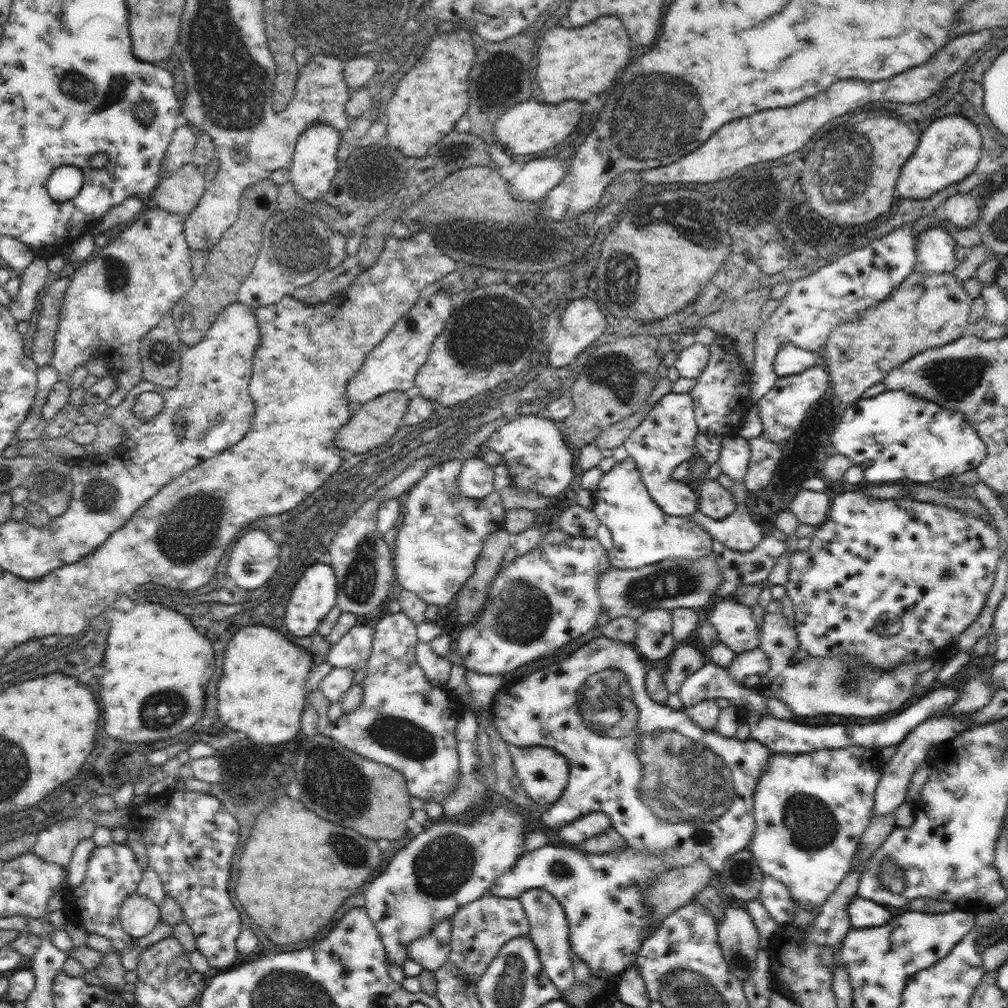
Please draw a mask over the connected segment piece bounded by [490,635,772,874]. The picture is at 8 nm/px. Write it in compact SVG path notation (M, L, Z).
M599 637L592 639L582 647L562 658L558 664L550 664L542 670L536 670L528 676L524 676L520 682L514 684L504 684L496 697L490 709L494 723L497 725L502 739L509 744L516 744L520 747L534 747L543 745L552 748L554 751L564 756L569 764L569 779L562 793L562 796L554 804L544 810L542 822L544 826L558 830L566 824L580 819L580 817L592 813L602 812L610 817L611 826L618 831L626 841L627 847L635 852L644 854L667 855L673 860L673 868L682 868L688 866L699 859L704 859L719 874L724 868L724 862L729 856L747 848L750 839L755 831L755 820L753 814L753 796L760 776L768 768L772 753L756 740L748 739L745 742L739 739L726 738L720 735L718 731L703 730L692 722L692 718L682 709L673 710L667 704L655 702L646 691L646 676L649 664L641 656L632 643L622 642L621 640L612 640L611 638Z

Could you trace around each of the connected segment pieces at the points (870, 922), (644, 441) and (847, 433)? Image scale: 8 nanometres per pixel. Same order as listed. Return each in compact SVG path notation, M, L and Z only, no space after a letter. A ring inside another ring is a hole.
M858 895L850 901L847 908L853 928L868 928L886 924L892 916L886 908L873 900L866 900Z
M671 391L655 403L639 427L622 444L636 461L650 497L664 512L674 516L687 516L699 509L693 489L685 481L671 479L673 470L697 453L694 438L699 428L694 415L693 398L689 394Z
M901 388L887 390L869 398L844 406L844 416L836 420L832 429L831 452L847 456L854 465L864 470L865 484L872 482L911 482L929 484L947 476L958 476L976 469L986 458L987 446L963 412L942 408L934 400L924 400Z

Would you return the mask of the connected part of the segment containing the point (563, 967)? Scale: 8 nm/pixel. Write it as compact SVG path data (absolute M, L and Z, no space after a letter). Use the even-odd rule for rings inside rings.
M531 888L519 895L519 899L529 920L528 937L538 951L544 972L550 977L560 993L568 990L575 981L575 974L572 966L569 926L562 905L543 888Z

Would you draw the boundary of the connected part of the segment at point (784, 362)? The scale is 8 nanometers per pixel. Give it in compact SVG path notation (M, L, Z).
M788 342L779 346L772 370L779 377L795 375L822 363L822 355Z

